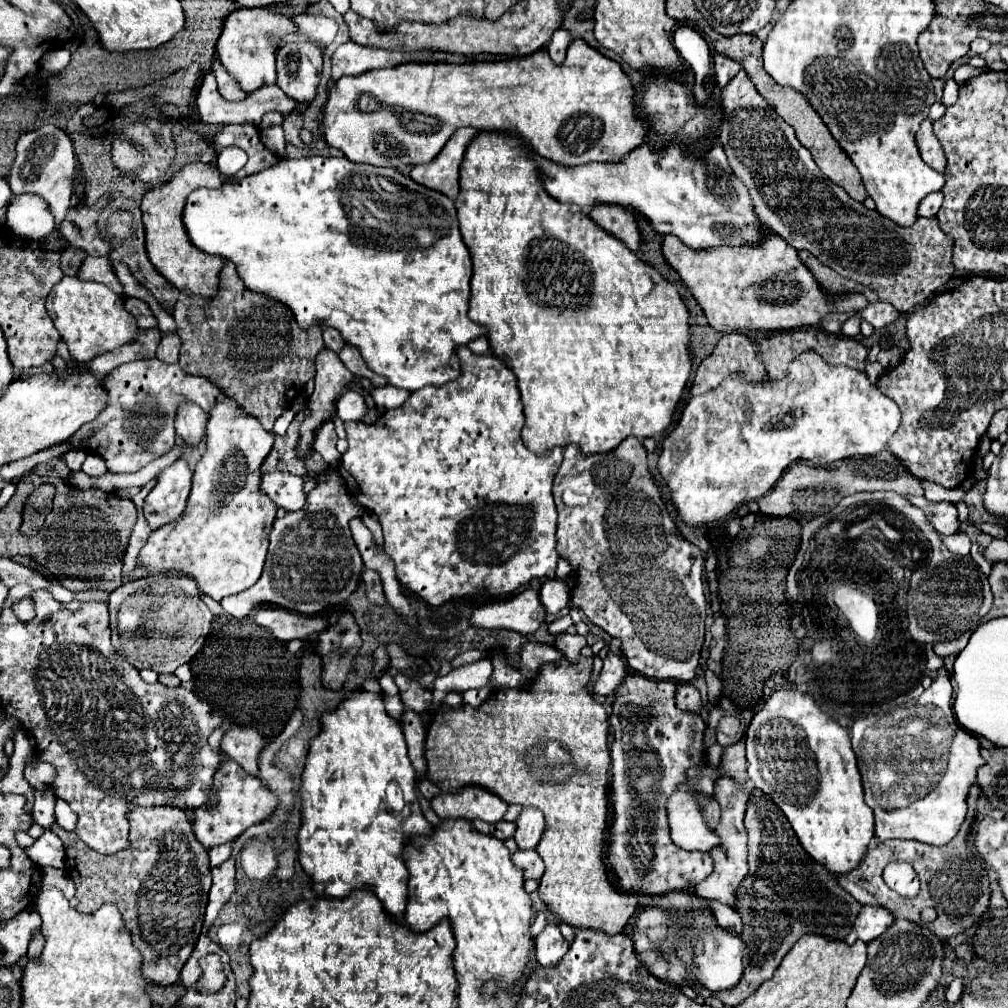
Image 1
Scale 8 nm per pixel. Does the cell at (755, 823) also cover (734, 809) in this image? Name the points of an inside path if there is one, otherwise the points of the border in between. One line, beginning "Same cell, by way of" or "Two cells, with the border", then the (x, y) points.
Two cells, with the border (735, 900), (735, 894), (739, 889), (740, 883), (746, 878), (749, 871), (747, 833), (743, 820), (751, 799), (752, 788)

